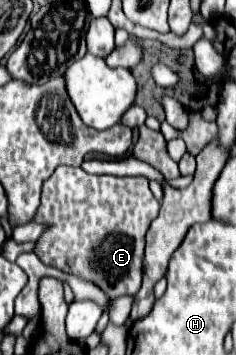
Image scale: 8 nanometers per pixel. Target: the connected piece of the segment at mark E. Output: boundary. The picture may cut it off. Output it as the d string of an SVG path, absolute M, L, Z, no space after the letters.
M62 166L46 180L34 222L46 226L34 254L62 272L96 284L110 300L138 292L146 228L158 216L158 200L144 176L94 176L82 168Z

